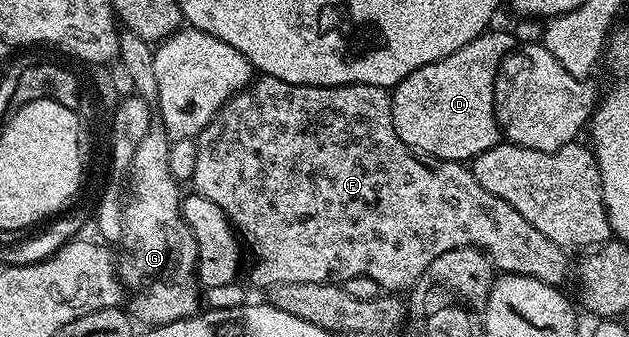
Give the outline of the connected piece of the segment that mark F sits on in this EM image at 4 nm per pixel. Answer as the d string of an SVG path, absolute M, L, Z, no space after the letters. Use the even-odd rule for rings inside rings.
M260 74L234 95L216 113L213 121L209 121L209 125L205 125L203 132L195 139L195 152L197 165L193 165L190 186L195 186L192 187L194 194L209 197L213 205L220 207L231 220L240 240L246 246L247 243L251 246L251 255L255 258L255 264L251 267L251 283L255 287L270 289L277 285L294 283L329 283L351 279L354 275L368 275L373 277L373 281L377 281L377 285L384 292L403 293L403 290L406 292L414 288L425 269L429 269L429 265L437 261L441 253L449 253L449 249L462 247L476 247L477 250L484 251L492 264L508 275L537 277L537 281L545 281L557 288L562 288L567 279L568 252L549 241L545 233L533 229L533 225L529 225L529 221L525 221L525 217L521 217L521 213L517 213L513 205L501 201L501 197L493 197L493 193L477 185L477 177L473 177L470 166L448 159L434 159L431 155L422 156L407 147L401 137L397 137L397 129L393 129L388 88L364 83L346 83L340 87L310 87L286 83L277 77Z

